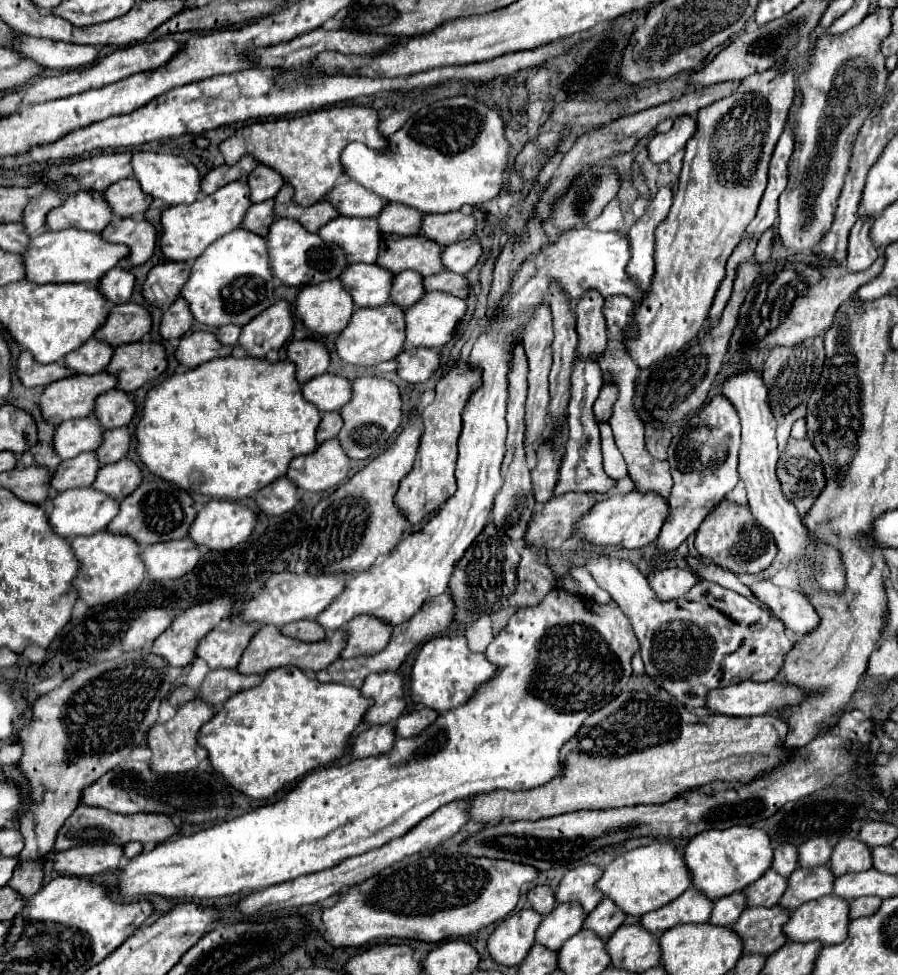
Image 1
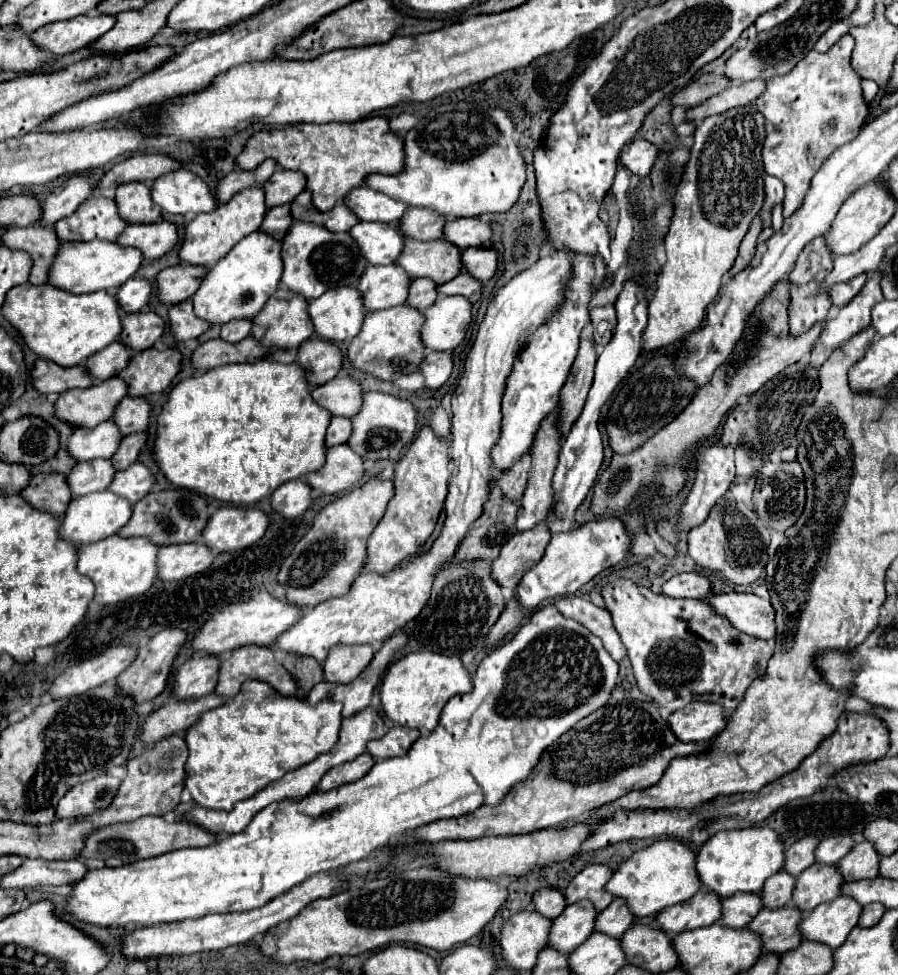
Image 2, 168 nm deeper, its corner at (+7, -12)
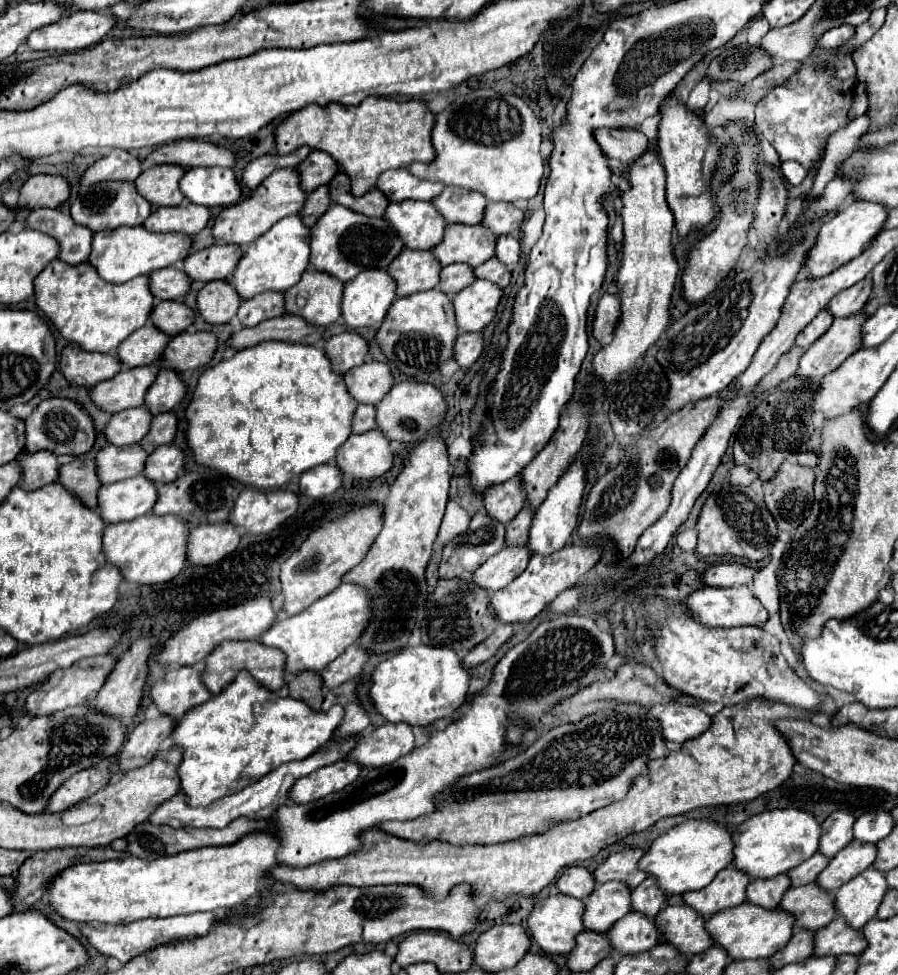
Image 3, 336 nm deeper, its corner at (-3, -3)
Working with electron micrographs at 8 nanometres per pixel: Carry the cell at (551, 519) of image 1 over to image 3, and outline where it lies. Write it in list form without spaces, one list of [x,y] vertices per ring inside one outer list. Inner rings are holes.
[[[528,545],[504,547],[474,573],[474,579],[476,583],[480,583],[480,587],[490,587],[490,591],[504,589],[524,571],[530,557],[532,553]]]

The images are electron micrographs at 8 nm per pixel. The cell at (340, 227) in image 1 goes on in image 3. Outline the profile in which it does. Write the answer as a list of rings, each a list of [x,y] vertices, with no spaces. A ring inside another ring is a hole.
[[[404,201],[390,203],[384,221],[398,233],[404,241],[404,247],[414,251],[428,251],[436,243],[440,243],[440,235],[444,233],[444,219],[436,215],[432,203],[426,201]]]

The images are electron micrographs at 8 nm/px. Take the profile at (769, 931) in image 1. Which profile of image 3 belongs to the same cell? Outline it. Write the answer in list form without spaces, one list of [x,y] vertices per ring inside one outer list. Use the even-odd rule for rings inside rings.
[[[816,883],[804,887],[790,887],[782,901],[780,909],[794,917],[794,927],[802,927],[808,931],[818,931],[834,919],[832,897],[824,893]]]

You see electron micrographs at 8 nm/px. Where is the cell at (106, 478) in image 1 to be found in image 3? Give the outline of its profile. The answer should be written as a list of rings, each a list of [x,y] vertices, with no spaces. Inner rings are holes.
[[[162,445],[152,455],[148,455],[142,475],[146,475],[158,487],[170,483],[178,477],[178,471],[184,467],[184,453],[174,445]]]

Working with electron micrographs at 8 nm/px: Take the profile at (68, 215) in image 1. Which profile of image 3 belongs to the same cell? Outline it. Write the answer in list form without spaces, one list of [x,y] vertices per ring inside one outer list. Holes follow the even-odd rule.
[[[96,183],[92,187],[80,187],[78,197],[70,205],[70,215],[74,223],[88,227],[90,231],[116,229],[122,225],[142,225],[152,213],[152,205],[136,193],[134,183]]]

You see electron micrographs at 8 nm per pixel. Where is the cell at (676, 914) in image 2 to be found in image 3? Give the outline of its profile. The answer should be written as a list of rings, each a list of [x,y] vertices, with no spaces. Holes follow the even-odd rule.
[[[726,867],[714,877],[714,881],[708,887],[700,891],[684,893],[682,899],[688,907],[692,907],[702,917],[710,917],[718,911],[732,909],[744,903],[744,897],[746,897],[744,891],[748,881],[750,879],[744,879],[740,871],[732,871],[732,867]]]

